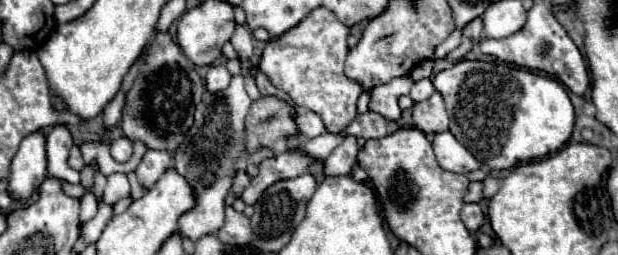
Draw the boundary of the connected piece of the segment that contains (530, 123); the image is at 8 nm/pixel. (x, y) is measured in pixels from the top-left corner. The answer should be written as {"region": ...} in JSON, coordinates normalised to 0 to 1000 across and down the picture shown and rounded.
{"region":[[[746,235],[701,306],[727,439],[727,518],[794,667],[830,659],[843,635],[901,596],[924,533],[930,431],[901,314],[827,267],[814,243]]]}

